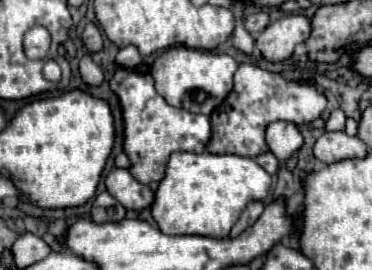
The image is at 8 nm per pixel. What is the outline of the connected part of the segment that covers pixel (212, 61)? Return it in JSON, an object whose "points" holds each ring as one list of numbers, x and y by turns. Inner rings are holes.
{"points":[[173,47,157,57,151,67,151,75,155,79,157,93,175,107,183,107,189,113,205,113,211,115,215,107,219,107,227,93,233,89,233,75,237,71,237,63,229,55,217,55,209,51,197,51,189,47]]}

